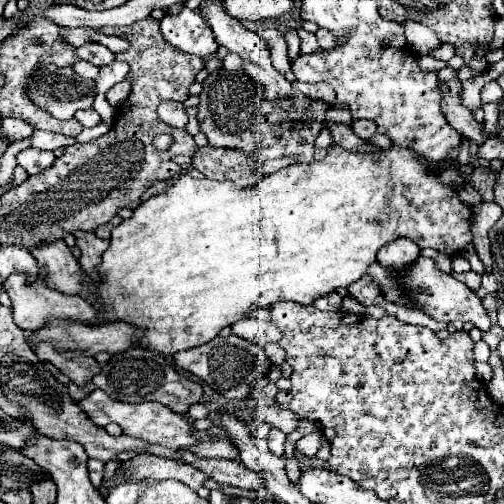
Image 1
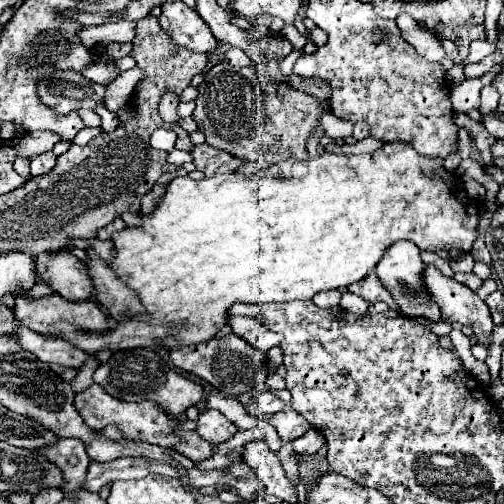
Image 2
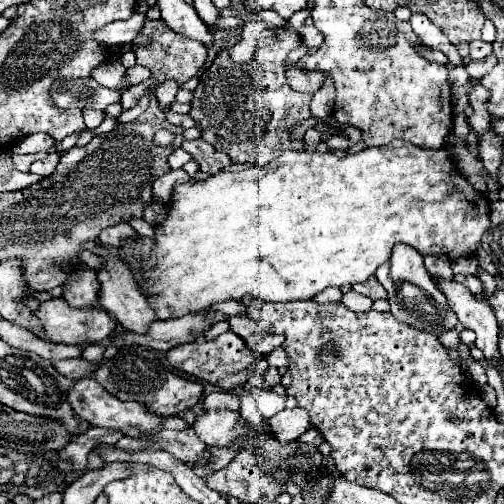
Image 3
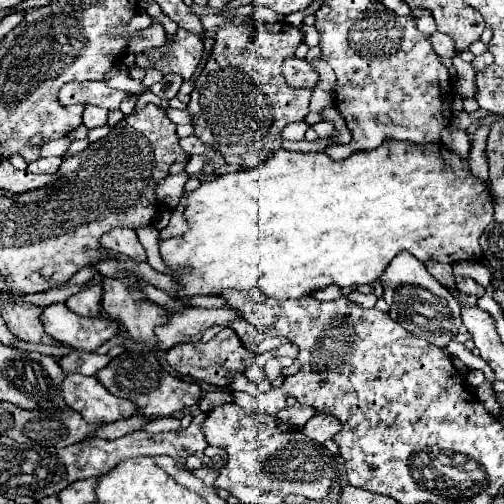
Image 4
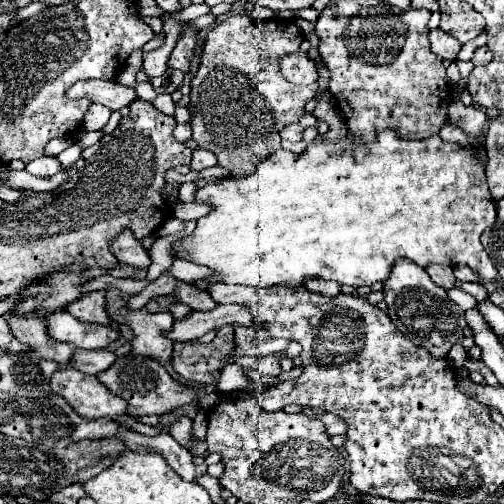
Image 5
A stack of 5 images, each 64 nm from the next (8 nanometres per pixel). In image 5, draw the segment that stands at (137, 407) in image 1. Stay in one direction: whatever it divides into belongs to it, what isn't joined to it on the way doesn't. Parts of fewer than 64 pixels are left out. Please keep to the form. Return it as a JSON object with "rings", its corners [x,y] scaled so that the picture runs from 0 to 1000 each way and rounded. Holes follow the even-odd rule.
{"rings":[[[147,730],[115,734],[99,754],[99,770],[127,786],[131,798],[167,829],[226,829],[250,821],[250,798],[226,786],[210,766],[194,758],[190,746],[155,738]]]}

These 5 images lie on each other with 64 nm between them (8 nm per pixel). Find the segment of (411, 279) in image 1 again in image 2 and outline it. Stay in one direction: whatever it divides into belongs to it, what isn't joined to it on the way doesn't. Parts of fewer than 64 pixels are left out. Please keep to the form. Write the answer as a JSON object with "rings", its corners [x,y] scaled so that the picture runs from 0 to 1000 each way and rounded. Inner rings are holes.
{"rings":[[[861,528],[841,532],[841,563],[857,591],[873,603],[877,627],[897,639],[933,639],[948,679],[960,690],[972,690],[972,663],[984,643],[976,639],[972,611],[944,587],[944,579],[929,575],[901,552],[877,548]]]}

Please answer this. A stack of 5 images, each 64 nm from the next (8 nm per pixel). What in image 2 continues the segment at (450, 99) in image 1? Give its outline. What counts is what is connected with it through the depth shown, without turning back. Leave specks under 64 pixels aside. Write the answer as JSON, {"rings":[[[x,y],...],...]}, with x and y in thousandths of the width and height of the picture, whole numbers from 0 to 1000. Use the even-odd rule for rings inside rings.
{"rings":[[[901,222],[901,242],[905,242],[905,250],[925,250],[925,254],[929,254],[933,270],[940,274],[940,290],[948,294],[948,302],[952,302],[952,310],[956,310],[956,321],[960,321],[964,329],[976,329],[976,325],[980,325],[976,286],[984,286],[984,274],[972,270],[968,258],[964,258],[956,246],[948,246],[944,238],[933,238],[925,226],[905,226],[905,222]]]}

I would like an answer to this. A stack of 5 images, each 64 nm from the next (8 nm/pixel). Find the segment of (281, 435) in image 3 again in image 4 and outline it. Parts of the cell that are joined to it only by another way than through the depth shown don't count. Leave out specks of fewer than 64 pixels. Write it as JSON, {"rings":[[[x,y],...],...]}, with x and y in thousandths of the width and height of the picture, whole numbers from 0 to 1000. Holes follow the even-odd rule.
{"rings":[[[583,802],[583,806],[567,806],[558,813],[552,825],[552,837],[575,849],[595,849],[603,837],[611,837],[619,825],[627,821],[627,810],[619,806],[599,806],[599,802]]]}

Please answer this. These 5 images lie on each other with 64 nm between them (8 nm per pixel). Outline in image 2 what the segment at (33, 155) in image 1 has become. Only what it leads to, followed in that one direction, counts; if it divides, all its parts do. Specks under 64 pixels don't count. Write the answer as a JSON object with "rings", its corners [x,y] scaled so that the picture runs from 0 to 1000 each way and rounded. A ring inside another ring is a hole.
{"rings":[[[87,302],[79,310],[67,310],[60,317],[60,349],[83,349],[91,341],[99,341],[111,325],[111,310],[107,302]]]}

